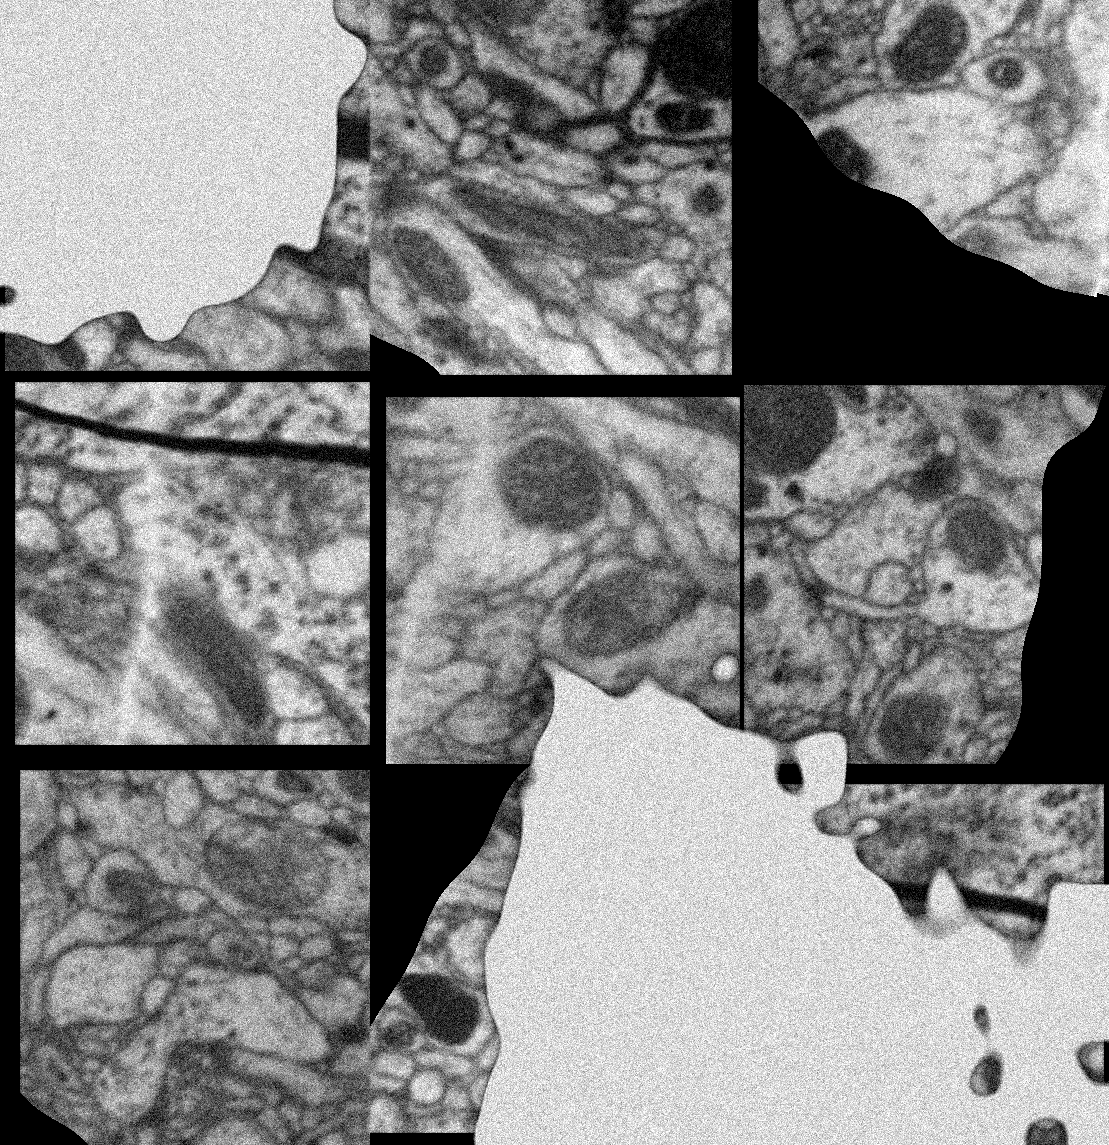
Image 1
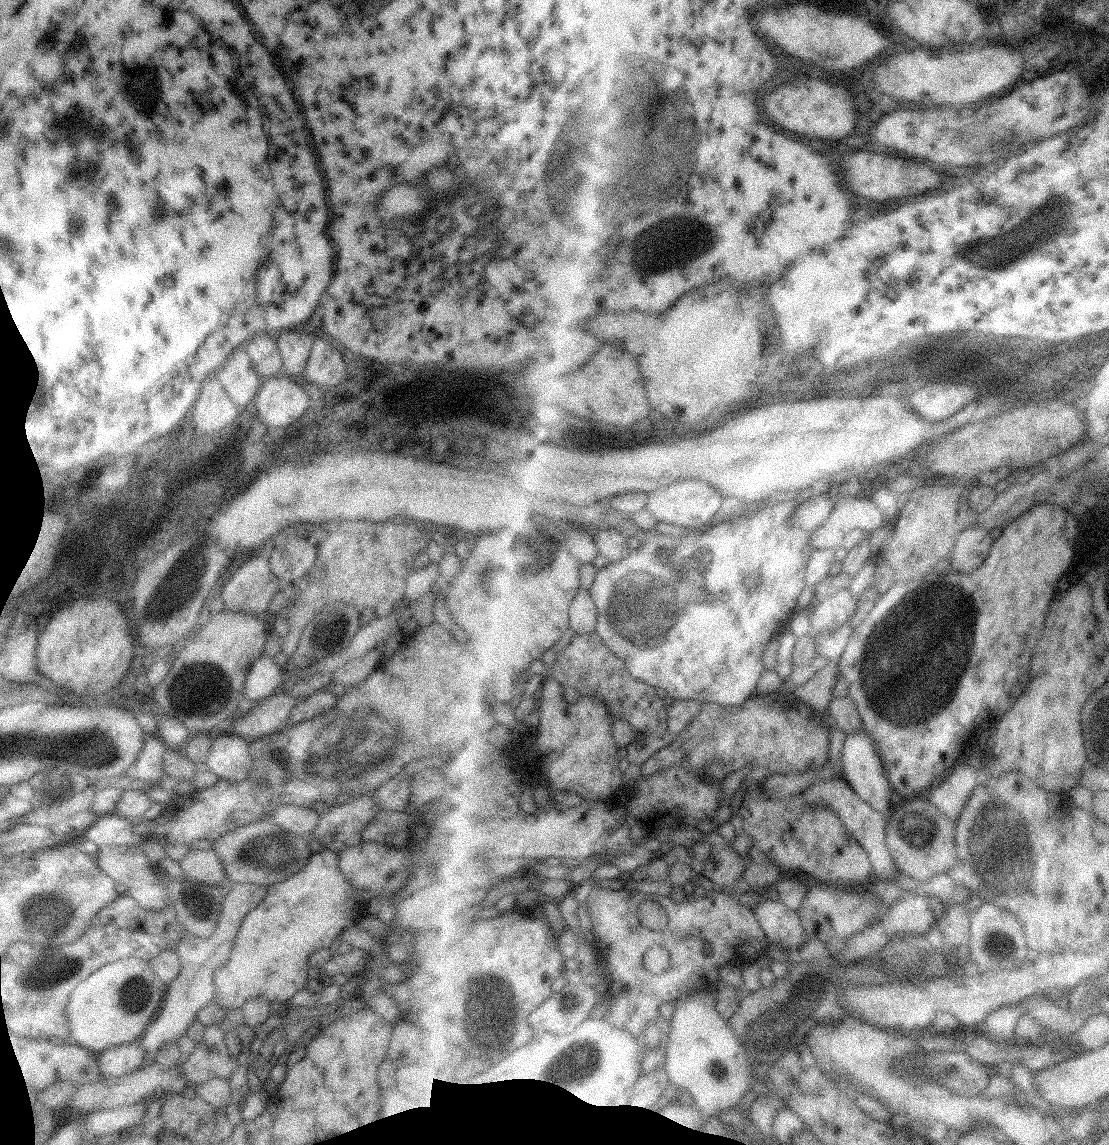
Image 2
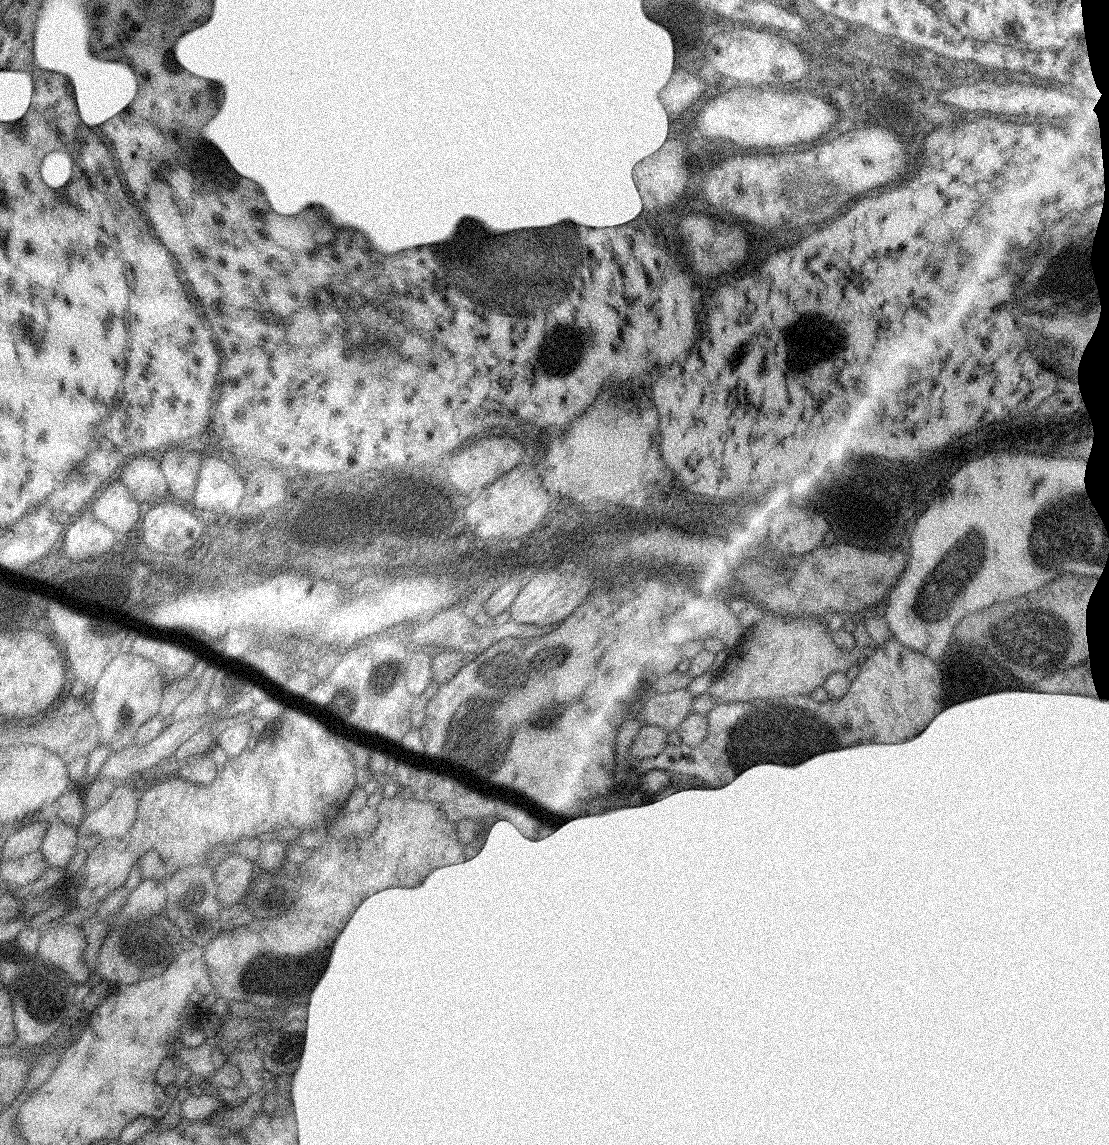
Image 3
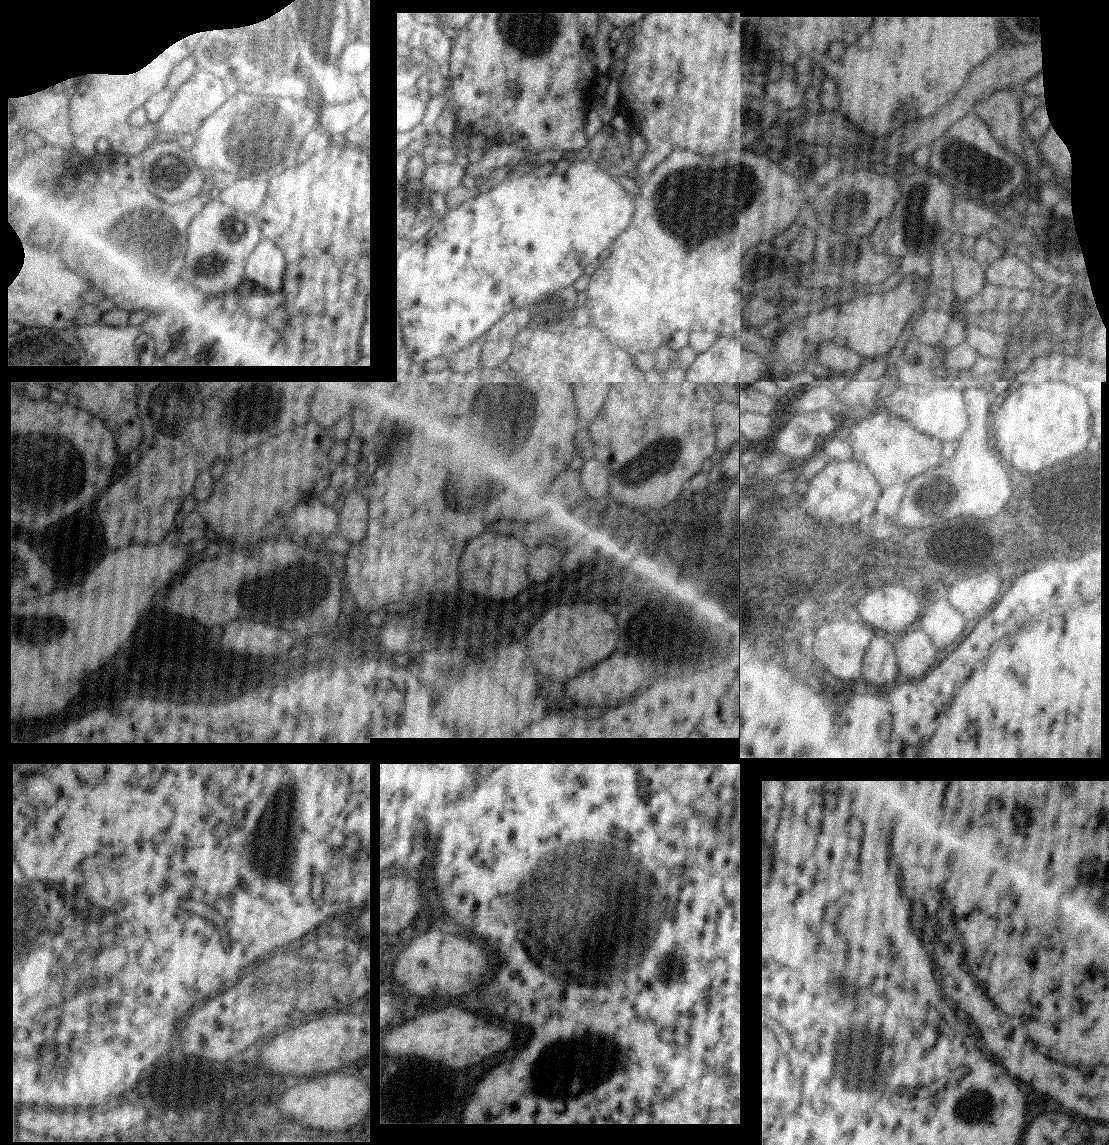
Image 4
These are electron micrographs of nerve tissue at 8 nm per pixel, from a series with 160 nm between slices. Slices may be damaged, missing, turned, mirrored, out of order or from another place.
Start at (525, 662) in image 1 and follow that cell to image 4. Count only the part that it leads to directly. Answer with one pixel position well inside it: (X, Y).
(579, 362)

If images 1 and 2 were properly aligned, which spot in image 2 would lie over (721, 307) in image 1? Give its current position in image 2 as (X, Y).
(1085, 961)

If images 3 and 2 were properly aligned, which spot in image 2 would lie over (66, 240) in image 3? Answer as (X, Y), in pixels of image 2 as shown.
(235, 159)

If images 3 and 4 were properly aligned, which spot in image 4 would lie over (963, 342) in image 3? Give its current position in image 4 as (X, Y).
(78, 847)

